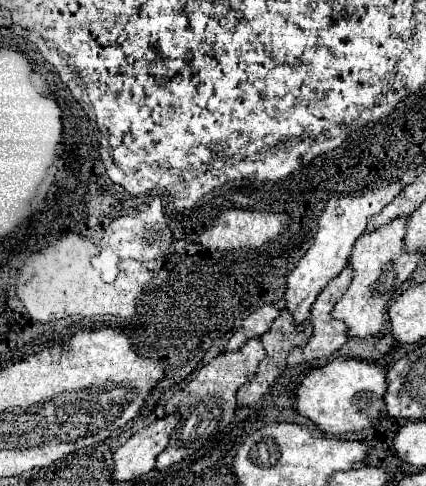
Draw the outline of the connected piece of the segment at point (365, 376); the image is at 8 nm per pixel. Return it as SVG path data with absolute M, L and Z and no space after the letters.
M335 358L323 368L315 368L305 376L301 386L297 388L297 400L295 408L309 420L313 420L323 432L327 434L347 434L347 432L359 432L363 428L369 428L375 420L379 420L385 414L385 392L387 392L387 368L381 368L373 362L365 362L359 358Z

